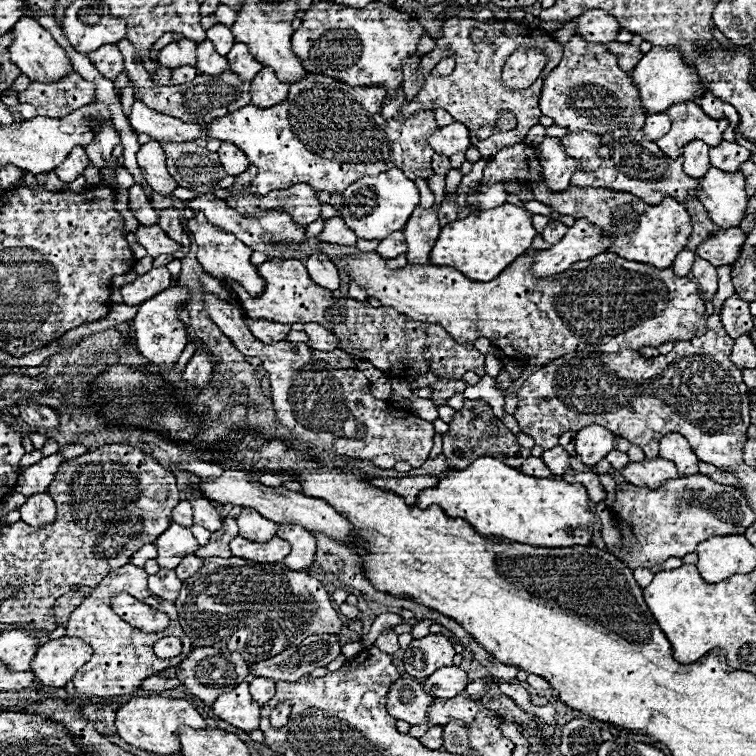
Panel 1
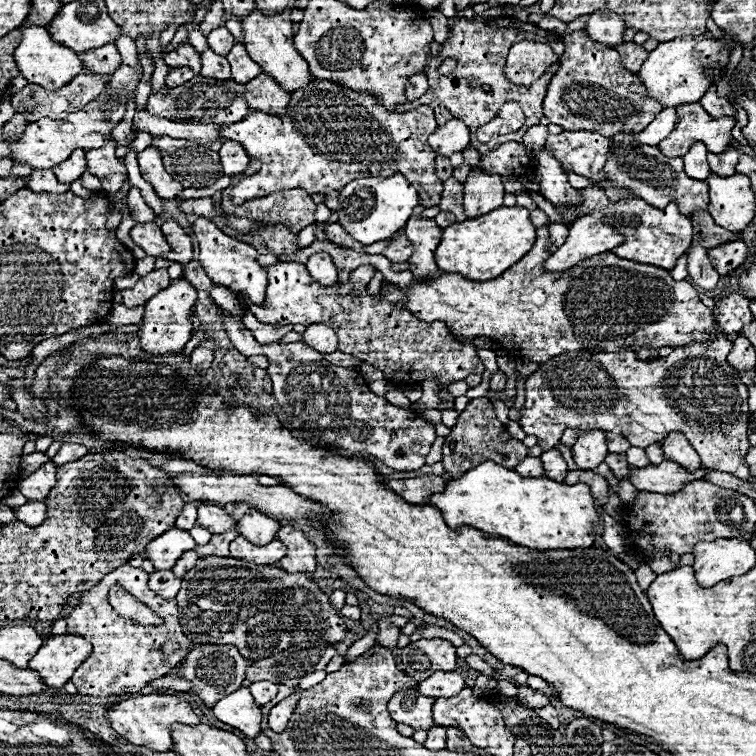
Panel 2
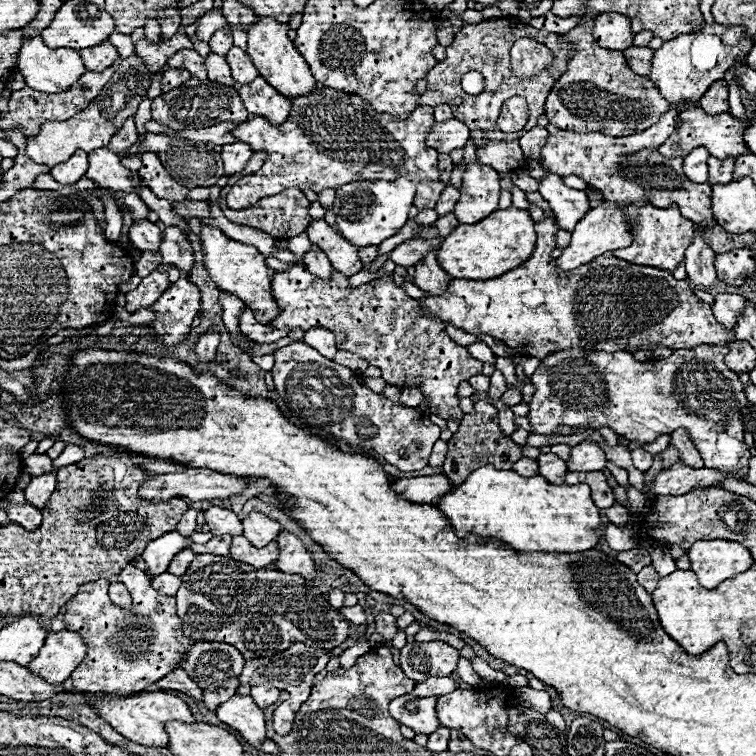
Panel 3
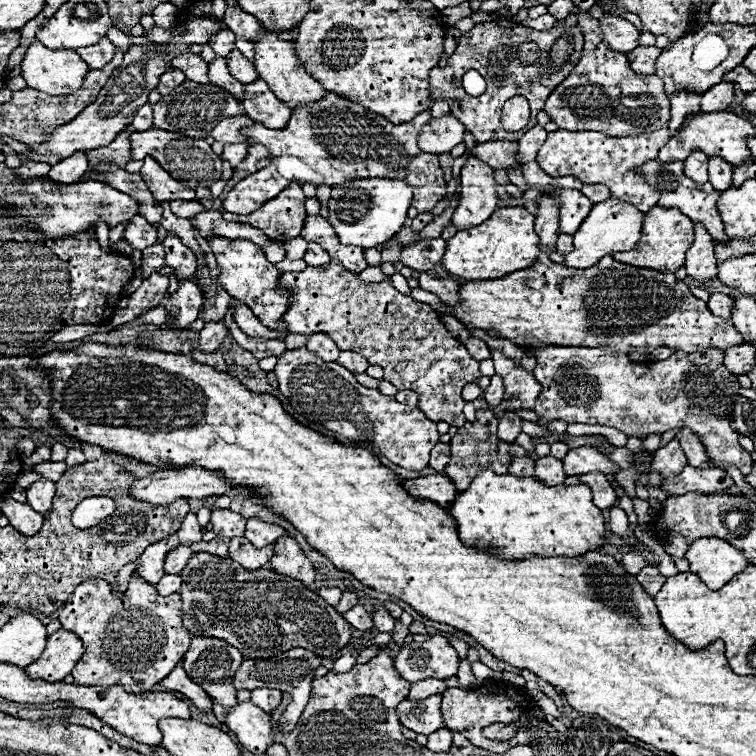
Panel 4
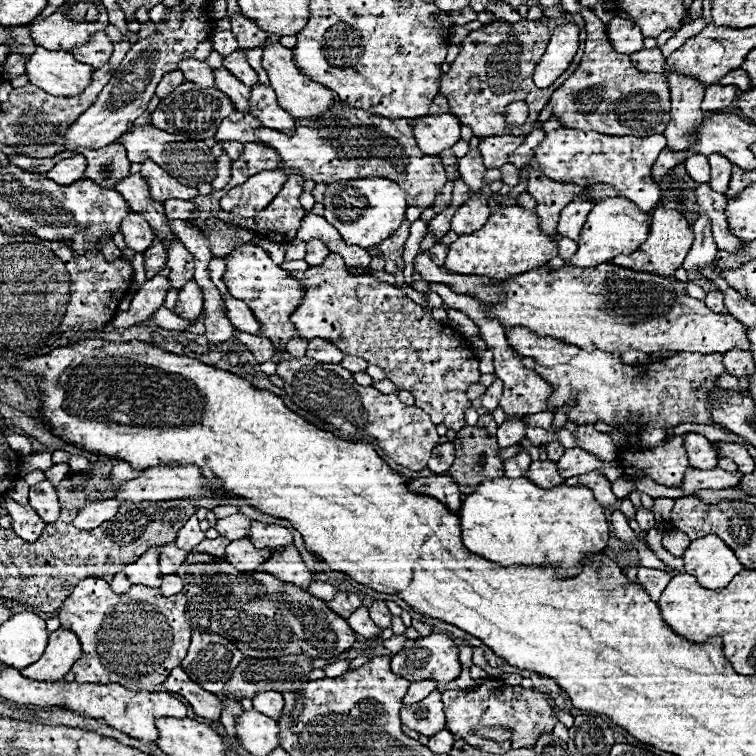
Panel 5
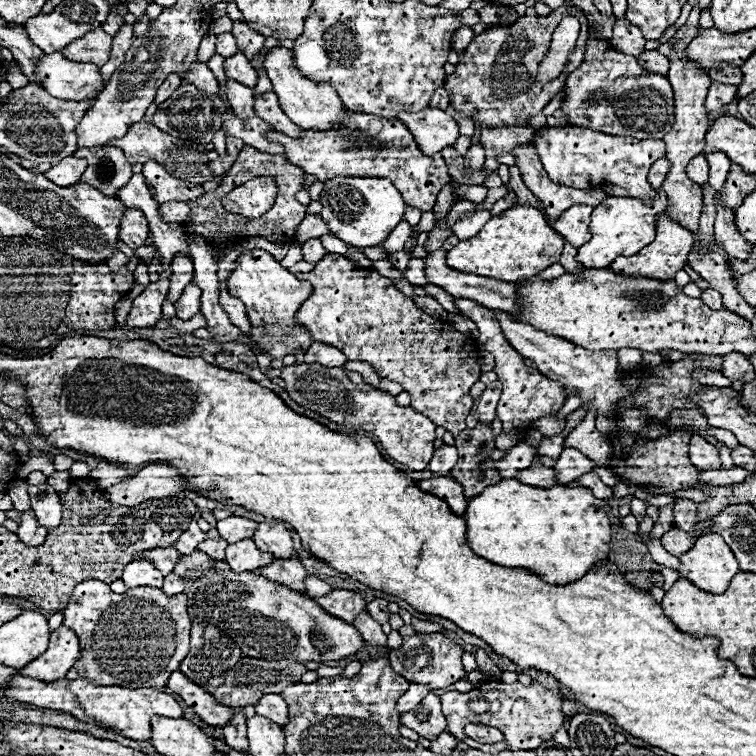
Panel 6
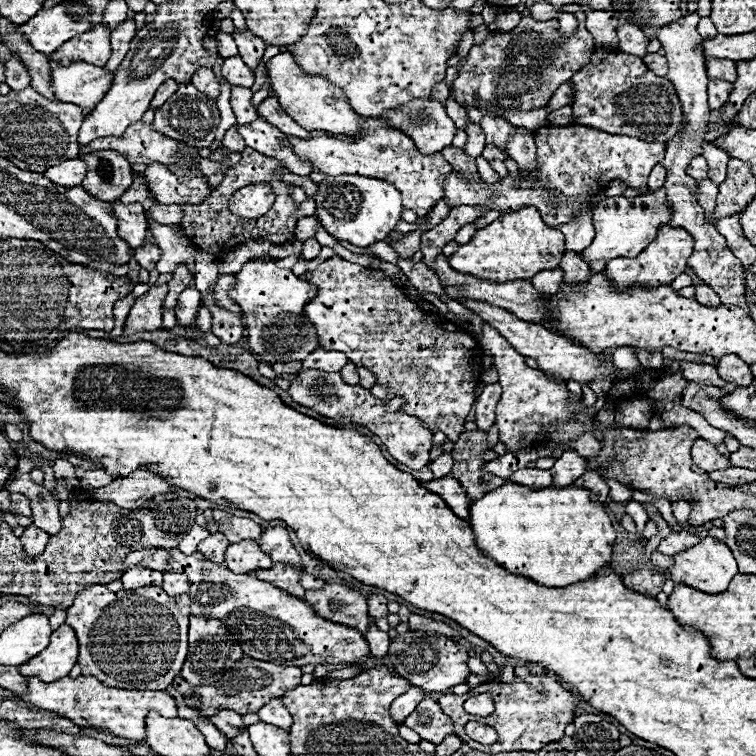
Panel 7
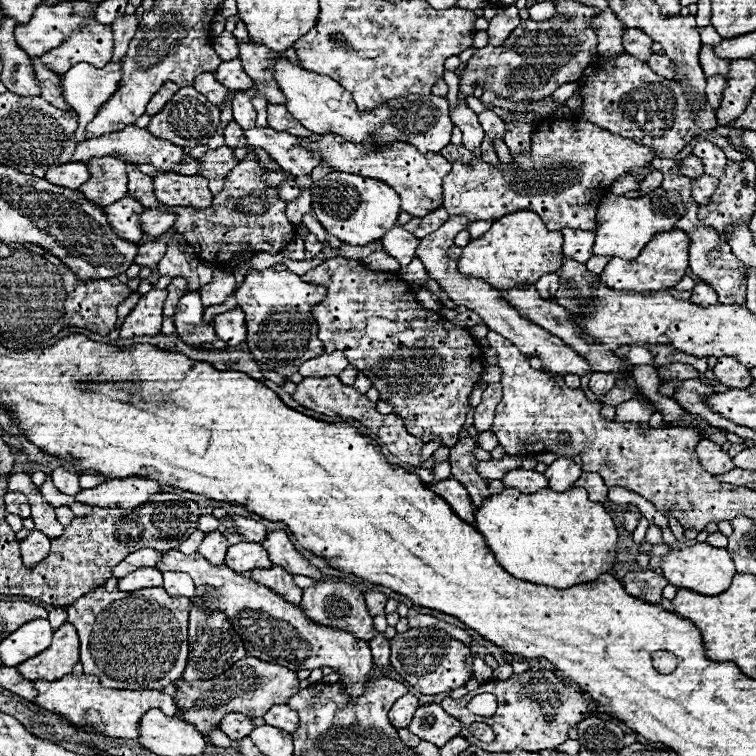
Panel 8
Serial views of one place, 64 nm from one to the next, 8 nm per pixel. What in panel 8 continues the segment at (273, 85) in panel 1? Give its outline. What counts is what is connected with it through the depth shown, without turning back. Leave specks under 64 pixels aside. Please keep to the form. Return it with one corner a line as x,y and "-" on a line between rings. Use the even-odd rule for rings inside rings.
268,104
268,124
274,130
284,130
284,132
288,132
292,136
298,136
298,138
310,138
310,136
314,136
314,132
310,132
308,128
304,128
286,110
286,106
272,106
272,104

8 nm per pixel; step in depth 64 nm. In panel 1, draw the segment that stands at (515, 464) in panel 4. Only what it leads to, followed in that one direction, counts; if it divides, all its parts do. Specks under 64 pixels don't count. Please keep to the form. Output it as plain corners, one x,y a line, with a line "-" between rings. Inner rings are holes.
530,456
530,458
520,466
520,472
522,472
522,474
538,478
562,479
560,476
552,475
547,466
542,464
542,460
540,460
540,458
534,458
534,456

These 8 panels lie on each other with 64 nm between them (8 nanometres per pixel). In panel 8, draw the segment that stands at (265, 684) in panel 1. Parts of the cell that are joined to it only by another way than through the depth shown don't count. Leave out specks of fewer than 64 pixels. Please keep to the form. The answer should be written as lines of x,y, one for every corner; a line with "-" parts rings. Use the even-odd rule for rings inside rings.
276,704
276,706
272,706
272,708
264,714
264,720
266,720
266,724
276,726
276,728
280,728
280,730
288,730
290,734
296,732
296,728
298,728
298,714
296,714
290,706
286,706
286,704

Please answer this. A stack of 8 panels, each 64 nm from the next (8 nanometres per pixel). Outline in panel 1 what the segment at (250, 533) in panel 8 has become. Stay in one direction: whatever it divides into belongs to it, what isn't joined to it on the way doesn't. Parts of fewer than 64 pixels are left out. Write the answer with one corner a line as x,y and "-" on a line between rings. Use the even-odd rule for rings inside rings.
190,492
188,494
188,502
194,508
194,524
200,524
200,526
204,526
210,532
216,532
216,530
222,528
224,516
220,514
220,508
210,504
210,500
202,498
196,492

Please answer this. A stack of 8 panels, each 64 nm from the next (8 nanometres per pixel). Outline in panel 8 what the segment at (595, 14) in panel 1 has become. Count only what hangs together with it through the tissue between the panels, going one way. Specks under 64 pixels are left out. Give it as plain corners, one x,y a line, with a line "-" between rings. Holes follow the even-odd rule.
626,28
624,32
624,52
626,54
632,54
634,58
642,60
642,62
648,62
650,56
654,54
652,52
652,38
648,34
644,34
642,30
630,30

